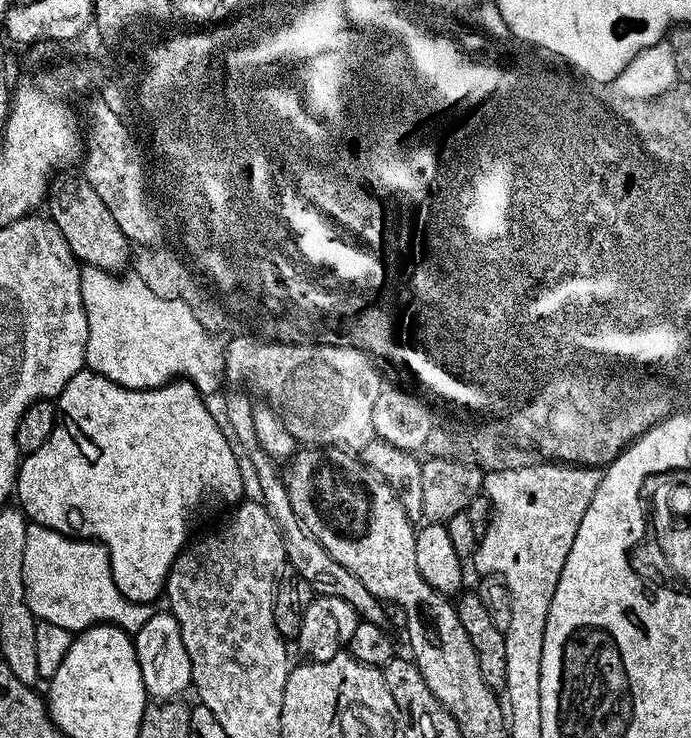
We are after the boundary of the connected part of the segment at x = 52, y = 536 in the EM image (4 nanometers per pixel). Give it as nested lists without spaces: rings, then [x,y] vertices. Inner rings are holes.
[[[40,524],[29,527],[22,558],[22,578],[24,600],[32,615],[40,621],[34,643],[41,678],[52,677],[58,666],[62,666],[62,658],[66,658],[72,645],[73,634],[96,624],[114,624],[129,634],[135,634],[153,614],[149,605],[135,604],[118,590],[112,568],[108,565],[108,551],[102,544],[69,538]],[[44,620],[48,624],[44,624]]]

